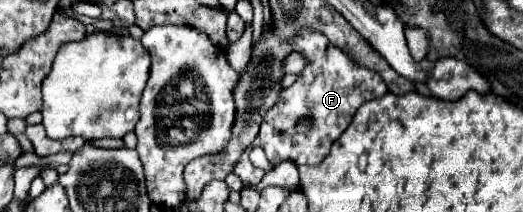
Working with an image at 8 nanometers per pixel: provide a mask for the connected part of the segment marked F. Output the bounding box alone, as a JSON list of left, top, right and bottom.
[250,31,388,165]

